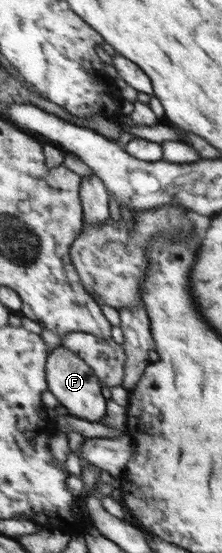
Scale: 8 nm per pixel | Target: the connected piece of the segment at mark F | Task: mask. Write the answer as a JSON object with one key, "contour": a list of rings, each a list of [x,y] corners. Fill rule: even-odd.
{"contour":[[[59,345],[48,356],[46,379],[48,390],[58,399],[61,406],[72,416],[87,420],[91,423],[101,423],[107,415],[107,398],[103,396],[102,381],[95,374],[86,360],[83,360],[71,349]]]}

